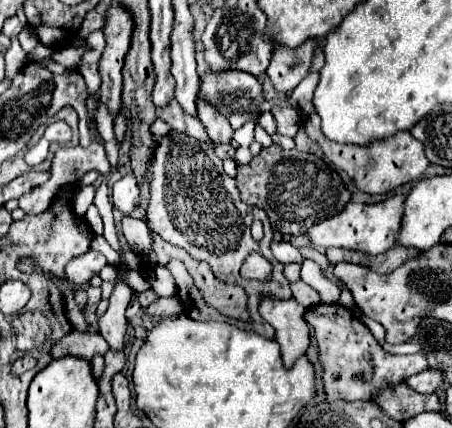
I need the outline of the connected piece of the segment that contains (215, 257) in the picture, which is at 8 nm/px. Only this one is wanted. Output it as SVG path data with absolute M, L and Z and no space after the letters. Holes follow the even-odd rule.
M171 131L169 135L159 139L159 147L155 147L153 153L151 171L153 171L153 179L149 183L151 201L147 207L149 229L159 237L163 237L167 243L185 249L191 257L207 261L215 277L227 283L241 285L249 295L249 313L253 323L243 323L235 319L233 325L241 325L241 329L251 325L255 333L273 339L273 327L259 315L259 301L263 297L291 299L291 289L289 281L283 277L283 265L271 255L269 249L273 231L267 213L263 213L263 209L255 205L243 203L235 179L225 175L223 161L215 155L215 151L207 143L201 143L189 137L187 133ZM255 219L263 221L265 225L265 239L261 239L259 243L253 241L249 233L249 227ZM253 251L263 255L273 265L273 279L269 283L245 281L239 275L239 267L243 265L245 257Z

